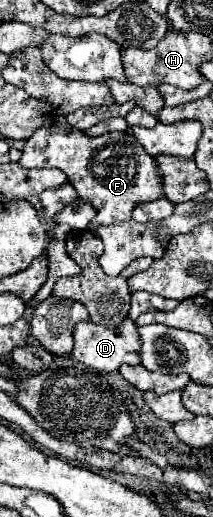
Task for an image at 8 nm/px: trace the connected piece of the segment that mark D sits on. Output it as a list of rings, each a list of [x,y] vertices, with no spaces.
[[[127,317],[117,327],[105,327],[97,325],[93,321],[79,321],[73,329],[73,351],[69,353],[69,359],[79,361],[87,367],[93,367],[97,371],[117,371],[121,363],[139,365],[139,349],[141,349],[141,337],[137,335],[137,325]]]

